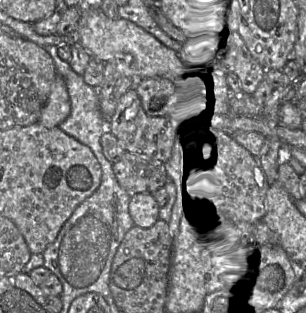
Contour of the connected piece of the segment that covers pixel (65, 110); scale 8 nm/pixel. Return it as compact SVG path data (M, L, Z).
M57 73L48 100L41 110L38 122L46 128L58 127L71 112L66 84Z

